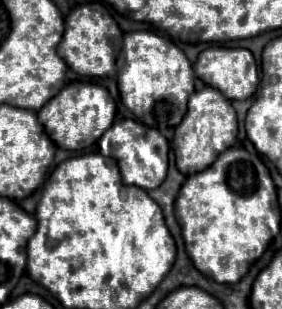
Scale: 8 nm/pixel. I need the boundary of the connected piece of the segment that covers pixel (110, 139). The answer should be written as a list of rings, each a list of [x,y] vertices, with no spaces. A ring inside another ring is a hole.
[[[122,119],[101,136],[98,147],[104,157],[114,157],[118,161],[118,167],[126,185],[136,185],[148,191],[148,189],[160,187],[162,181],[166,179],[168,141],[154,127],[146,127],[144,123],[138,123],[136,119]]]

